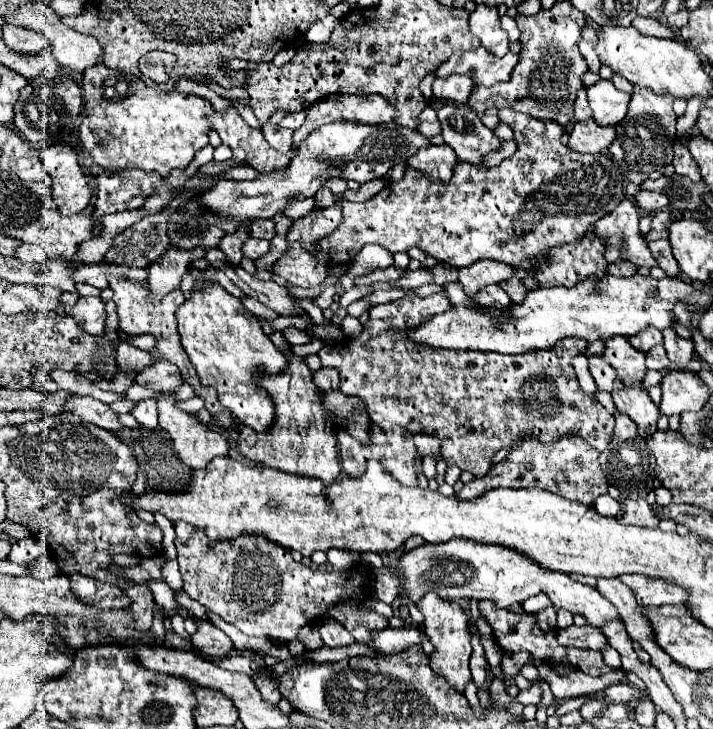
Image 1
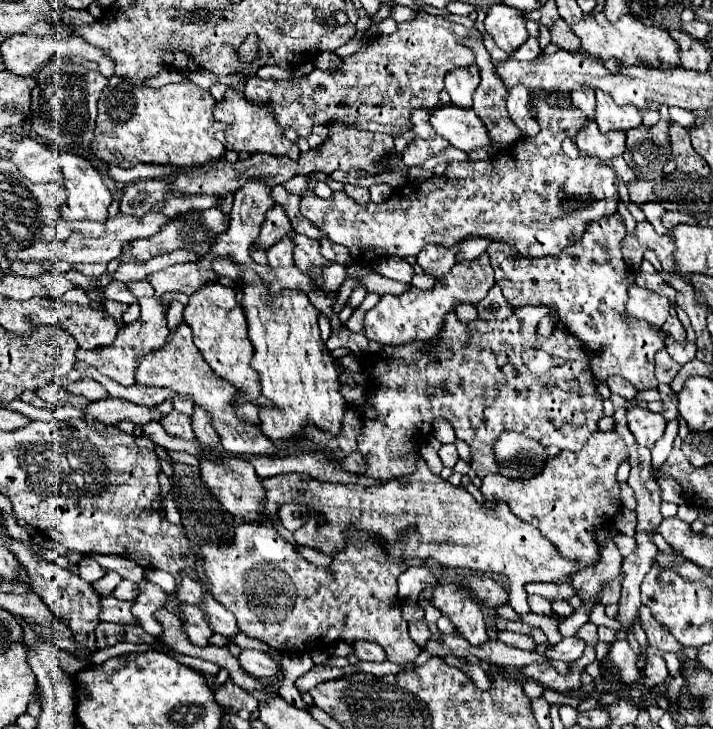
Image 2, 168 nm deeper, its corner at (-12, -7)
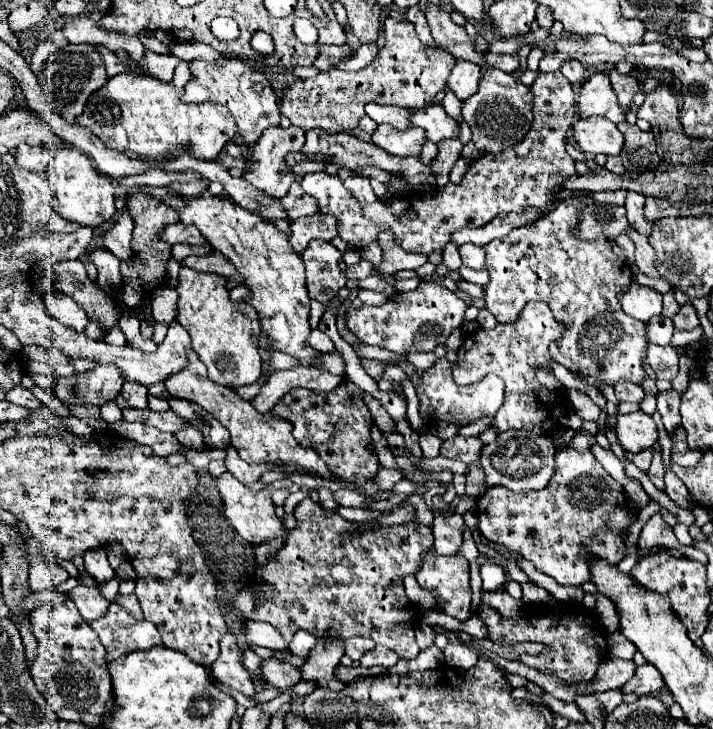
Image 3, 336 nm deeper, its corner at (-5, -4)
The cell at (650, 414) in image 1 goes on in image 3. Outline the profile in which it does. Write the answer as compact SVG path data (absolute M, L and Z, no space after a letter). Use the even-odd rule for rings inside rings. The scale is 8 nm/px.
M645 412L619 414L617 418L617 438L629 452L641 452L657 442L657 426L653 418Z

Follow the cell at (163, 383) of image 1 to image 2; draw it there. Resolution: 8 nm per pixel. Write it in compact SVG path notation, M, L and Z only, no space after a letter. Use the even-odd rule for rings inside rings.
M104 375L98 377L98 381L104 385L104 389L110 393L110 397L118 397L118 399L126 399L130 403L136 405L146 405L146 407L154 407L160 405L166 399L174 399L174 393L168 393L168 389L156 389L156 387L142 387L142 385L132 385L132 387L124 387Z

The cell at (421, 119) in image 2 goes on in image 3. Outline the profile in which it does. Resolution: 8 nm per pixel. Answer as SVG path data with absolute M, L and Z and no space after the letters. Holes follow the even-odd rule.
M367 104L365 110L367 110L367 116L373 118L377 124L389 124L389 126L395 126L401 130L411 128L409 126L409 110L405 110L405 108Z

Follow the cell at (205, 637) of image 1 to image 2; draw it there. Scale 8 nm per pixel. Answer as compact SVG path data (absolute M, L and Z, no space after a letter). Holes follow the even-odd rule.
M242 649L238 661L240 661L242 669L248 675L256 677L258 681L268 683L268 685L274 685L278 681L280 665L272 657L268 657L268 653L254 651L254 649Z

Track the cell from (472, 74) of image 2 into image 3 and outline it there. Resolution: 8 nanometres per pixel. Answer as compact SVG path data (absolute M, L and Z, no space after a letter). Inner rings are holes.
M457 60L457 64L451 70L447 88L459 98L459 100L467 100L469 96L473 96L477 92L477 84L479 84L479 74L481 68L473 62L467 60Z

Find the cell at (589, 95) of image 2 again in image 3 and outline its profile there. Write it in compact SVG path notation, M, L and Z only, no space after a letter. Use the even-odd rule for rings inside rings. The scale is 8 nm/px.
M565 62L561 66L561 72L571 84L581 84L585 80L585 68L581 66L581 62Z

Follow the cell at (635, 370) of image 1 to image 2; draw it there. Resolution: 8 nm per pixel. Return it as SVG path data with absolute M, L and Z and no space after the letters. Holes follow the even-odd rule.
M614 213L588 223L584 237L560 255L540 259L520 257L504 241L492 243L488 247L488 255L496 271L496 283L512 309L544 303L558 311L566 329L580 339L582 349L590 349L586 355L596 383L604 383L612 375L620 375L632 381L638 391L656 389L654 355L664 347L664 335L658 327L648 325L646 321L626 317L624 305L628 301L628 287L636 283L636 277L620 253L620 241L624 237L624 219L620 213ZM556 259L562 259L566 273L556 275L556 271L548 273L548 269L544 269L546 263L554 265Z

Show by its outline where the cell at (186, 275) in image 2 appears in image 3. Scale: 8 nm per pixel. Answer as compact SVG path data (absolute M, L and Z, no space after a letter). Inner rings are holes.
M213 252L211 256L187 256L185 260L179 262L181 266L191 266L193 270L199 270L199 272L215 272L215 274L221 274L221 276L235 276L235 268L225 262L225 258L221 258L219 252Z

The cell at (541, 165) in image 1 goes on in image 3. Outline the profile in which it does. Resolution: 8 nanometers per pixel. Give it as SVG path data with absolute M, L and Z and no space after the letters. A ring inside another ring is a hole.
M539 72L529 90L533 94L533 126L525 140L497 154L481 154L479 160L469 164L461 184L449 182L443 190L411 190L371 204L357 202L337 176L325 172L307 174L301 180L301 188L317 200L321 214L333 214L337 218L337 236L357 250L377 242L379 234L389 230L405 252L429 254L431 250L443 248L451 232L463 226L485 226L497 214L523 214L529 206L545 210L557 200L557 192L563 190L563 184L575 176L575 162L565 152L566 132L577 118L575 92L561 72Z

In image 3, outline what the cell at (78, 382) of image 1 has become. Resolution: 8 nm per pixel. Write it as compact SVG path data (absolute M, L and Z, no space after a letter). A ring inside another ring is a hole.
M15 386L13 390L9 390L9 392L7 392L7 396L5 396L5 400L13 402L13 404L27 406L27 408L31 408L31 410L37 410L37 408L41 406L41 400L37 400L37 398L35 398L35 394L33 394L31 390L21 388L21 386Z

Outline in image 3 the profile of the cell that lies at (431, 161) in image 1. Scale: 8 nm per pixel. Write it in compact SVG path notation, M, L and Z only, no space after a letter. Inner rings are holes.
M381 124L373 132L373 144L377 144L385 152L399 156L399 158L419 156L425 142L427 142L425 132L417 130L415 126L409 128L409 130L393 130L393 126Z

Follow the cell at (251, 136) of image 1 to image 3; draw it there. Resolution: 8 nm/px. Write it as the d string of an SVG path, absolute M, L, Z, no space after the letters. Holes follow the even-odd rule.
M193 60L191 62L191 72L197 76L193 82L185 86L183 100L201 104L201 102L217 102L229 108L237 122L237 134L243 138L247 146L253 146L257 138L261 136L263 130L269 126L279 126L279 106L277 106L277 96L271 88L271 82L253 68L253 64L243 62L243 60L229 60L223 68L215 68L213 64Z

